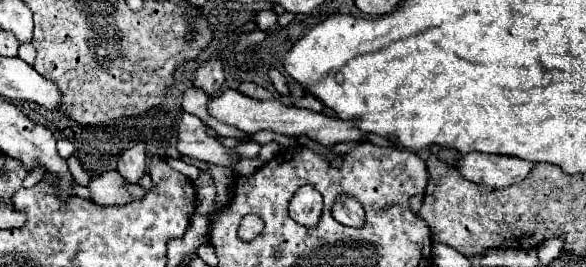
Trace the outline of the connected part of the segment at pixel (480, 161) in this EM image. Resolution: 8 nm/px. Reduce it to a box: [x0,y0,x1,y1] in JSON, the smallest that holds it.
[460,152,534,188]

